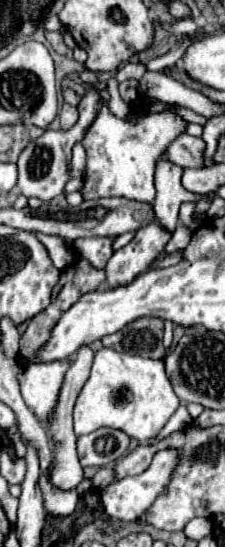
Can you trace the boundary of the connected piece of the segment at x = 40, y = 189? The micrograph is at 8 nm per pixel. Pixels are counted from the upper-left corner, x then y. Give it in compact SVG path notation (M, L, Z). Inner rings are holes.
M88 93L80 101L80 119L68 131L52 131L46 129L36 141L28 143L28 147L18 157L18 189L26 197L38 197L42 201L50 201L62 195L66 181L70 179L70 159L72 159L72 145L82 139L86 127L92 123L96 111L102 107L102 99L96 93Z

